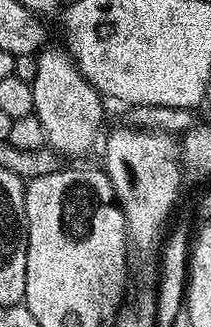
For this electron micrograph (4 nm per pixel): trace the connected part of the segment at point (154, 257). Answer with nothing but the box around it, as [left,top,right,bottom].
[104,125,184,308]

